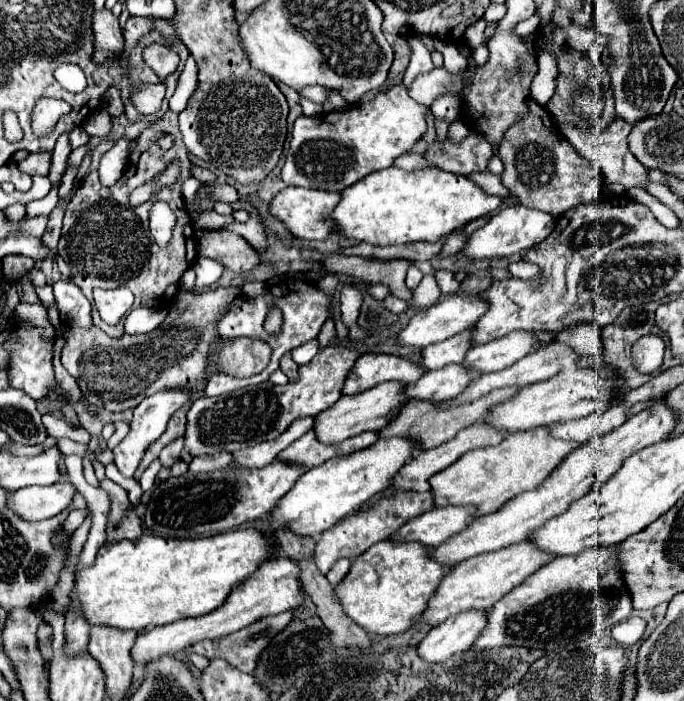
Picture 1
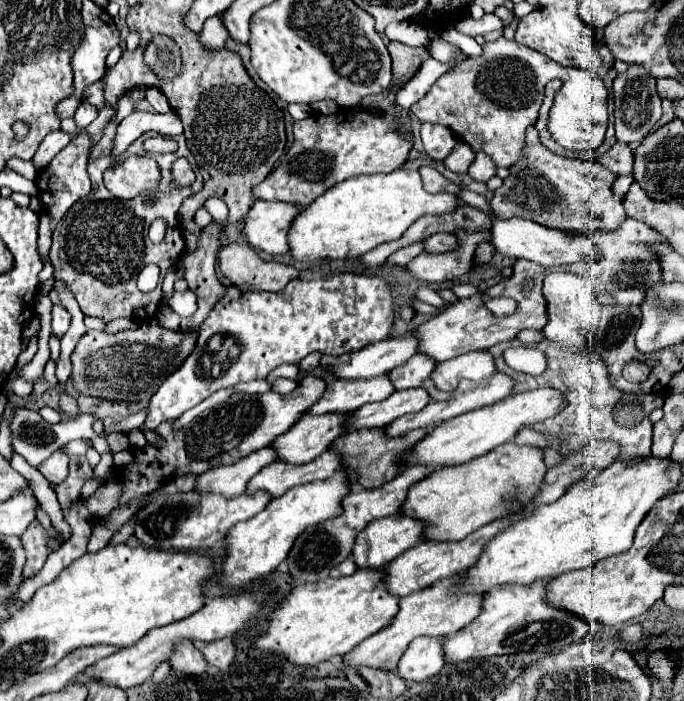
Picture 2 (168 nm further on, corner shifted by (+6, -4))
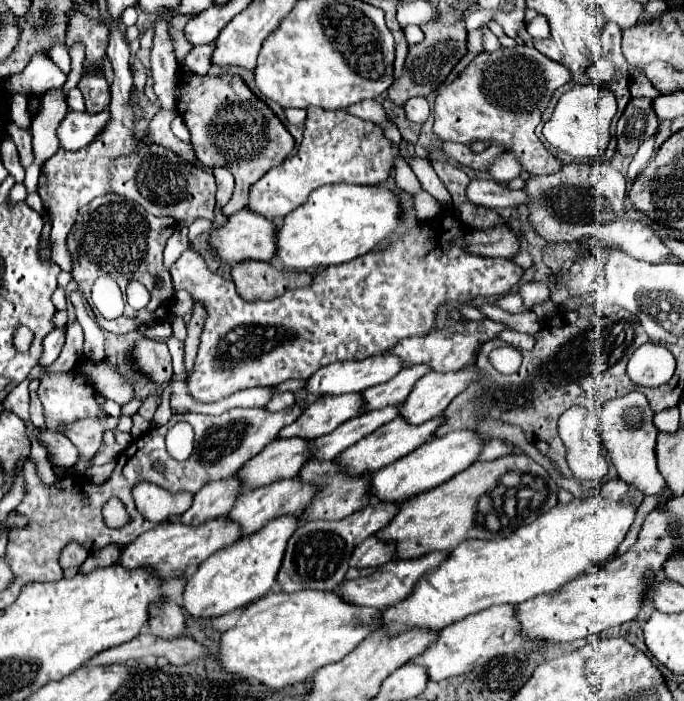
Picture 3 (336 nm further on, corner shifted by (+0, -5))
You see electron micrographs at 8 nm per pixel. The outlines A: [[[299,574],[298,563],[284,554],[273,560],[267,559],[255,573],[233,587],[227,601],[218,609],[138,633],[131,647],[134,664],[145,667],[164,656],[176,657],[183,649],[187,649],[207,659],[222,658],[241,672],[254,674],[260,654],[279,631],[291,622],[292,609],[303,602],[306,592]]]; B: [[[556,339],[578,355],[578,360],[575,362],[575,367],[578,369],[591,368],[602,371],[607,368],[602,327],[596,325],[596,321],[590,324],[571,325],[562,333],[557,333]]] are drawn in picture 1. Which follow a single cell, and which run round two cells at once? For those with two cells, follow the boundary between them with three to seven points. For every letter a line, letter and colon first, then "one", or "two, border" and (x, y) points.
A: two, border (291, 610), (259, 618), (223, 637), (202, 639), (197, 641), (191, 650)
B: one

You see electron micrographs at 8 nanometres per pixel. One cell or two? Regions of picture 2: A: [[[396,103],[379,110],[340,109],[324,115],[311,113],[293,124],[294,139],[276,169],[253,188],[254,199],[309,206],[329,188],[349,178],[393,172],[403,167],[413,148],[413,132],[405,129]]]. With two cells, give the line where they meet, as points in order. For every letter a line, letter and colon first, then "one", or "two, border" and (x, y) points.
A: one

